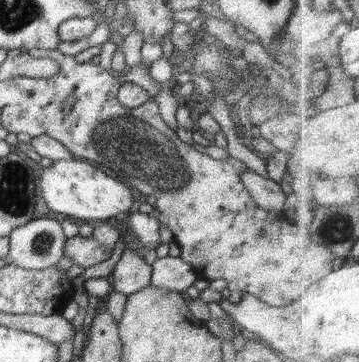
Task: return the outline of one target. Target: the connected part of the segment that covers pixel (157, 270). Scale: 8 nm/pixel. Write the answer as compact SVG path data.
M168 255L153 262L150 284L185 294L198 278L199 274L189 263Z

